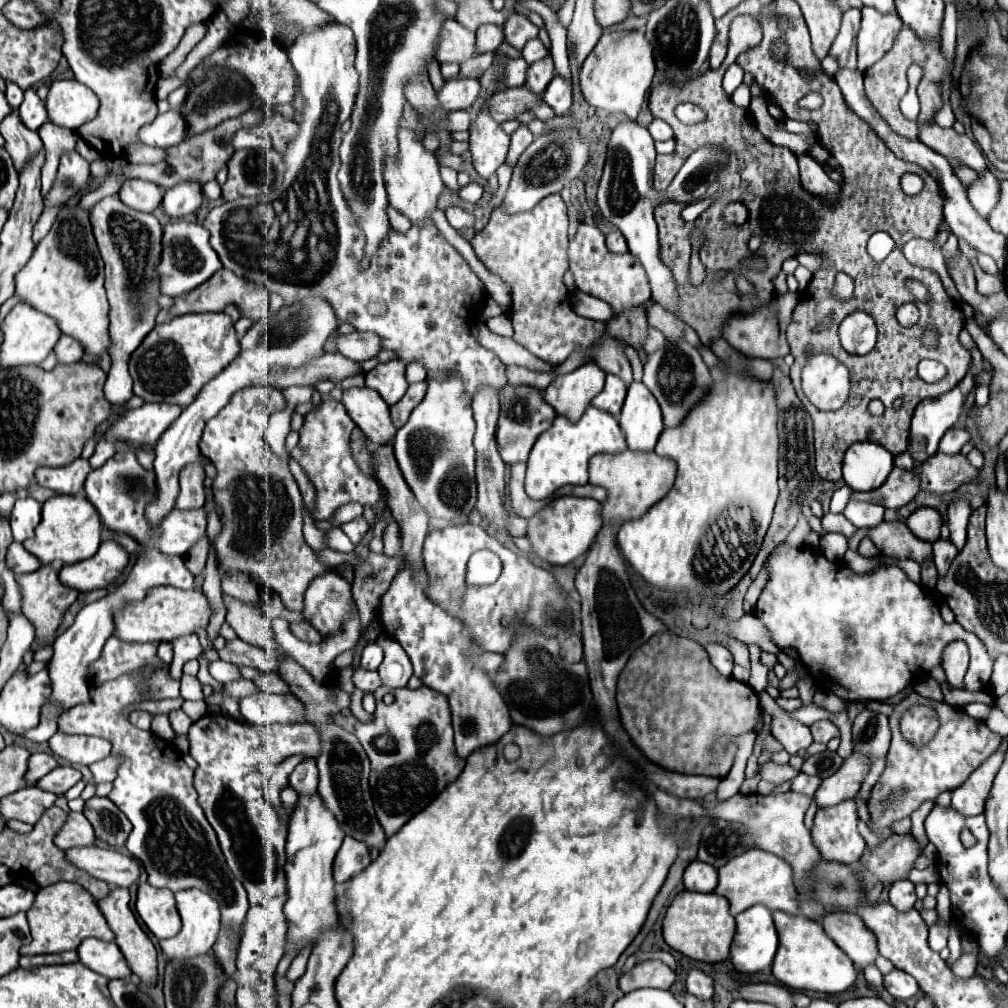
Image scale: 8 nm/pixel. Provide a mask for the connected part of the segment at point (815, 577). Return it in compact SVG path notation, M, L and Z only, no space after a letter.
M778 545L766 561L768 581L758 597L754 614L772 633L772 641L778 647L794 647L800 653L802 663L812 673L816 685L824 691L832 691L844 701L874 699L886 701L906 689L916 673L920 673L920 647L930 639L930 669L940 665L944 647L956 639L962 639L969 647L970 665L964 682L968 691L986 689L992 675L992 659L986 647L974 633L964 631L958 623L948 625L940 617L938 605L912 583L898 565L878 565L870 573L854 573L848 565L828 561L822 551L810 547Z

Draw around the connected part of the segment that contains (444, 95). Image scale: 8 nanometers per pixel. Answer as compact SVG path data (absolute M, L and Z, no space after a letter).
M452 79L446 81L438 99L446 111L468 109L480 95L480 81L478 79Z

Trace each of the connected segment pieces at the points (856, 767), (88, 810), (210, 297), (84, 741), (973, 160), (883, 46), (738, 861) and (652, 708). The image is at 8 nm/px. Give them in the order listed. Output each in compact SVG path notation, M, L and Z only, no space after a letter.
M852 753L836 775L822 781L822 785L814 793L814 803L818 807L832 807L846 799L852 799L860 791L866 773L868 773L868 757Z
M92 797L86 801L84 807L86 819L92 823L96 831L96 839L114 845L114 847L124 847L128 835L130 835L130 821L114 803L110 803L108 797Z
M220 269L206 283L202 283L200 287L196 287L194 291L190 291L186 295L180 295L180 297L174 297L174 307L170 309L170 313L172 315L184 315L184 313L220 313L228 305L234 305L240 311L242 317L258 321L270 309L270 293L262 285L248 283L248 279L242 279L242 277L234 275L232 271Z
M56 733L48 743L56 755L68 759L74 765L92 765L92 763L108 757L112 751L110 743L106 743L106 739L88 737L88 735Z
M932 123L932 125L920 125L918 141L922 141L924 145L928 145L930 149L938 151L948 159L962 161L964 165L972 167L978 173L986 169L986 159L982 151L974 145L974 141L966 133L958 135L954 129L944 129Z
M872 7L862 9L862 27L858 33L858 69L866 71L886 51L890 51L896 35L902 29L902 21L896 13L882 15Z
M748 849L742 855L730 859L724 867L718 869L720 881L714 893L726 897L730 901L730 913L738 915L746 911L752 905L764 905L770 907L770 911L786 911L790 915L798 913L798 893L792 883L792 869L790 865L762 849Z
M668 631L654 635L644 647L634 651L620 673L616 703L622 727L652 763L674 773L710 775L720 779L726 777L732 767L736 745L728 743L726 749L718 753L714 751L716 739L722 735L736 737L754 731L754 725L760 719L760 701L752 687L720 675L702 645Z

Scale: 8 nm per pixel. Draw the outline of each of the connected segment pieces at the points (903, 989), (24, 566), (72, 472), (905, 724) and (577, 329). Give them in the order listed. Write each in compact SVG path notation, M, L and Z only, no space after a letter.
M892 969L890 973L884 975L884 989L888 989L888 993L894 997L894 999L910 999L918 993L918 983L914 977L910 977L908 973L900 971L900 969Z
M12 543L8 547L8 553L6 553L6 565L16 573L16 575L22 575L22 573L30 573L30 571L36 571L40 567L40 561L34 559L34 555L30 555L22 543Z
M78 457L70 465L64 467L40 467L36 469L36 479L42 487L52 489L56 493L76 495L82 489L82 483L90 471L90 465L86 459Z
M928 705L910 707L900 719L900 733L912 745L926 745L938 731L938 715Z
M560 193L548 195L532 211L518 215L506 215L496 207L488 225L474 235L472 247L490 271L510 285L512 339L532 355L550 365L560 365L574 351L590 347L602 336L605 323L580 317L568 303L568 289L562 281L568 269L568 215Z

